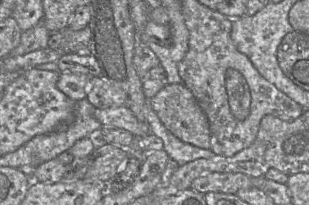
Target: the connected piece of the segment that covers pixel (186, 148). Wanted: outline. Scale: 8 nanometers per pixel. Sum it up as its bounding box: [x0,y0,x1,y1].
[144,98,214,166]

